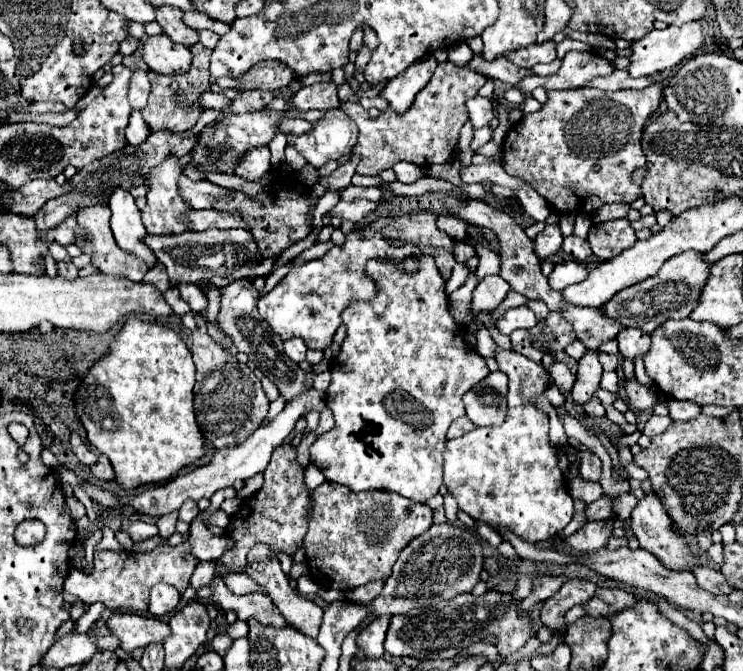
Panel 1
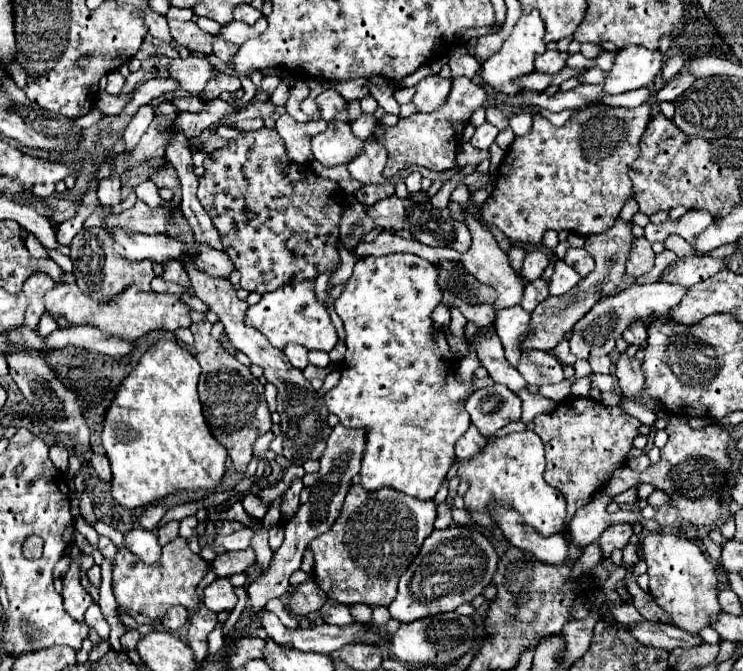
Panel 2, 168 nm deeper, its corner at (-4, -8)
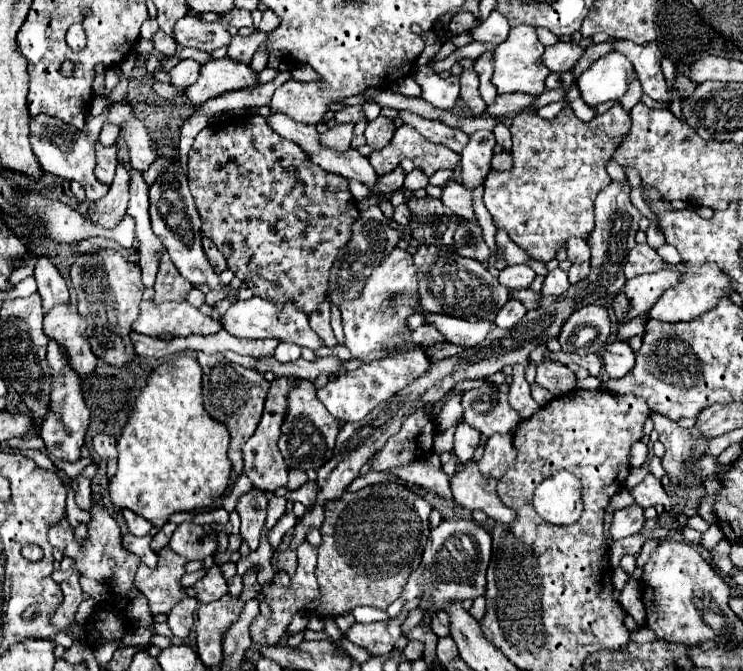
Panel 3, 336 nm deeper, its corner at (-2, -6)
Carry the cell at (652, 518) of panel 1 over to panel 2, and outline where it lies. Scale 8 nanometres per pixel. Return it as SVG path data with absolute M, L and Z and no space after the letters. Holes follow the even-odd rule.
M646 533L642 539L642 557L648 563L650 595L670 615L670 623L692 635L712 625L722 613L718 605L718 575L696 543L672 533Z

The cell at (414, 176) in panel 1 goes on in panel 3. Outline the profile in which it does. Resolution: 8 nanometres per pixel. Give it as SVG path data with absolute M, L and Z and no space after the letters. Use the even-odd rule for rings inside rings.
M414 169L412 173L406 175L404 179L404 187L410 189L410 191L416 191L416 189L424 189L428 185L428 177L420 171L420 169Z

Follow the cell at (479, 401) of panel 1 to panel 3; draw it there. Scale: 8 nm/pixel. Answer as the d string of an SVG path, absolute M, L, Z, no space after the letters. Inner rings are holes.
M492 387L470 389L462 395L464 421L478 429L482 435L508 433L520 423L520 415L510 407L508 395Z

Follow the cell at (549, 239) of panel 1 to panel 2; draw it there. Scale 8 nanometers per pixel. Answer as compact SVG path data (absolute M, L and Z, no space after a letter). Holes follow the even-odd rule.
M534 249L524 257L524 265L520 269L520 275L526 281L536 281L536 279L540 279L540 275L548 267L548 263L550 263L550 257L542 249Z

